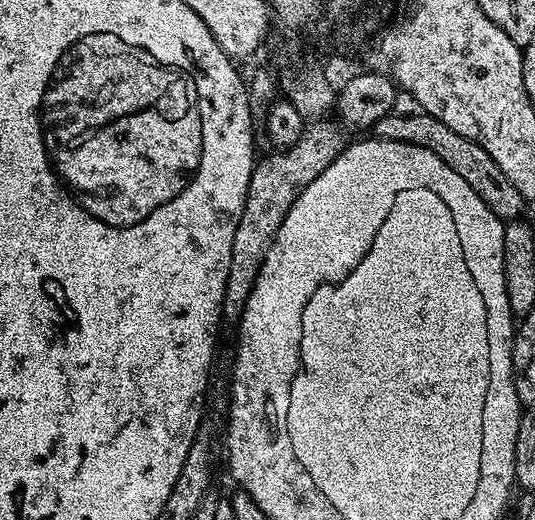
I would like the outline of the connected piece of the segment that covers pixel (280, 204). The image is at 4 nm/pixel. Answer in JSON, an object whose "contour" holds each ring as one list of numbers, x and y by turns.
{"contour":[[324,118,318,122,311,122,303,129,303,133,293,146,284,152,272,151,258,161,251,172,249,190,245,198,245,206,241,210,241,218,237,222,237,230,233,234,233,250,229,258,229,278,225,282,223,295,223,310,221,313,224,321,238,321,243,314,243,307,255,285,257,274,261,270,261,262,281,226,285,222,285,214,297,202,301,190,325,170,343,151,345,139,343,132,335,124,330,124,330,119]]}

